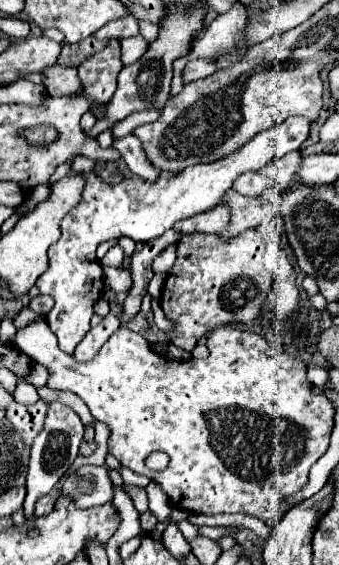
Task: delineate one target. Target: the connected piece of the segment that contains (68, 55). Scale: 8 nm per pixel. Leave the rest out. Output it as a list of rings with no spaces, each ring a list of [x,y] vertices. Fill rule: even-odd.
[[[85,38],[83,42],[77,42],[77,44],[71,44],[71,46],[63,46],[57,64],[63,66],[63,68],[77,68],[85,58],[97,54],[103,46],[105,46],[105,42],[95,42],[93,38]]]

